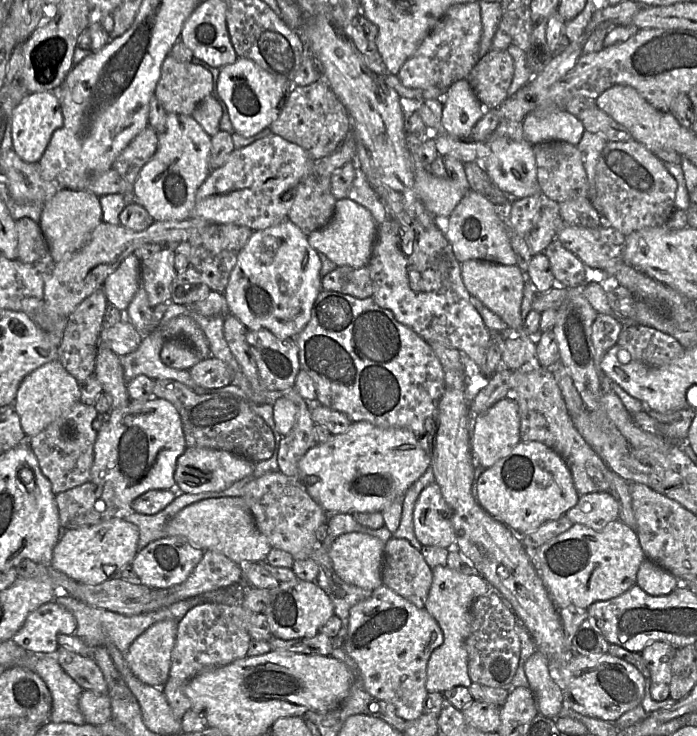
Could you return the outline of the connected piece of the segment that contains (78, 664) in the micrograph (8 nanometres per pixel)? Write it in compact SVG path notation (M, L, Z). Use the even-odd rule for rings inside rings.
M60 646L54 656L62 669L83 691L108 694L108 686L102 671L92 658L69 652Z

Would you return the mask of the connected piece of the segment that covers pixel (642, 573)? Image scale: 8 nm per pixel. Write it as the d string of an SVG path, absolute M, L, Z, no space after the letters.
M648 559L640 565L636 577L636 585L653 596L670 594L679 584L673 574Z

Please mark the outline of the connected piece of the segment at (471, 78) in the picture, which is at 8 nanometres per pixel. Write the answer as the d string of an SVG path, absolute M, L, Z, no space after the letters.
M490 49L478 59L466 80L485 109L497 109L509 97L513 73L509 52Z

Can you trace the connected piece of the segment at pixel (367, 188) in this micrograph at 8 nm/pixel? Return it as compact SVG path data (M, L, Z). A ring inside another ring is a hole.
M357 154L351 163L355 166L356 175L348 197L368 209L378 225L388 218L388 210L361 169Z

